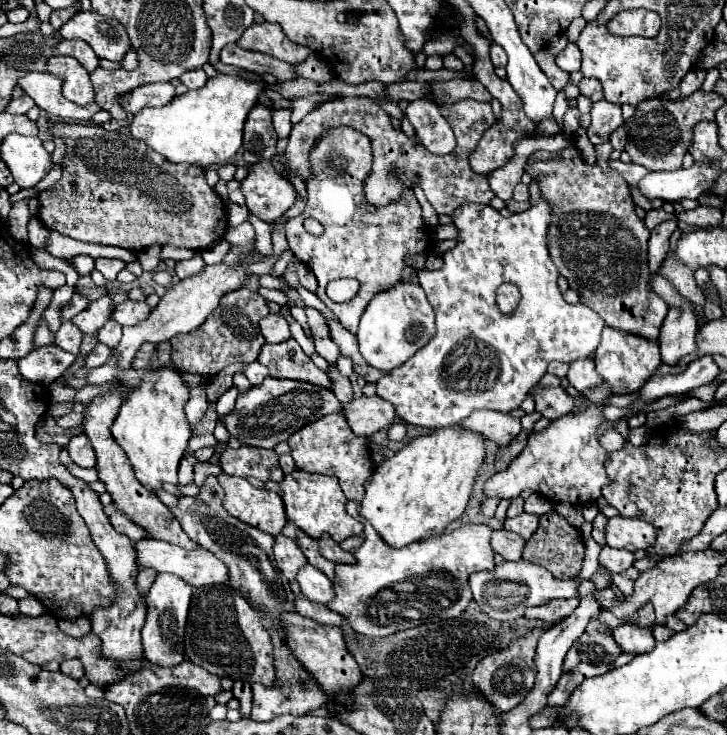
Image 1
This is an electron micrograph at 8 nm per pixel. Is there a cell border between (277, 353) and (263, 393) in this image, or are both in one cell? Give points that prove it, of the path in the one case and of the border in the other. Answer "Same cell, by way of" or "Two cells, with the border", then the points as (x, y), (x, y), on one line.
Two cells, with the border (269, 375), (272, 378), (309, 382), (310, 384), (315, 384), (316, 386), (321, 386), (322, 388), (333, 391)

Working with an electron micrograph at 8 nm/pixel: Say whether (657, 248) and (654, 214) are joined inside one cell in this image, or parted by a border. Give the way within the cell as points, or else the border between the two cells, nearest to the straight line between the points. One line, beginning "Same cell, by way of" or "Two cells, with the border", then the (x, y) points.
Two cells, with the border (650, 232), (652, 232), (652, 230), (654, 230), (654, 228), (656, 228), (658, 224), (666, 222), (669, 219)

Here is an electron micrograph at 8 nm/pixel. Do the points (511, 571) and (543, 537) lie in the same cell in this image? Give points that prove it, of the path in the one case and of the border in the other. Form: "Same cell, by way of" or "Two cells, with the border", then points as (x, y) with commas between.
Two cells, with the border (523, 559), (546, 568), (550, 574), (554, 575), (554, 578), (576, 578)

